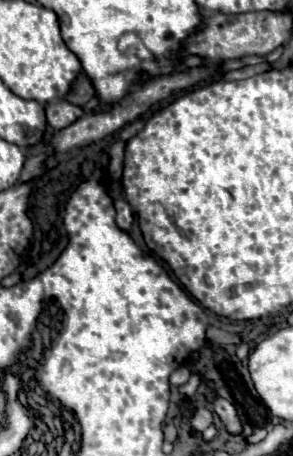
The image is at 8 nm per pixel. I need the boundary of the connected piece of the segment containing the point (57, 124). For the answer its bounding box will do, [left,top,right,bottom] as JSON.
[46,100,84,130]

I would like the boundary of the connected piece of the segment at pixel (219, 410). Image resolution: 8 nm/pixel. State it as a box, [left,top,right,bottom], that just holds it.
[214,396,242,434]

